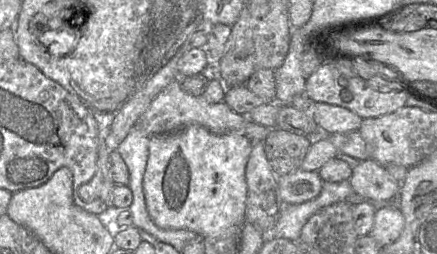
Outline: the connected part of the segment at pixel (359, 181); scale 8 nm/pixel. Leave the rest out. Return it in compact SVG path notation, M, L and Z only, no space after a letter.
M373 159L360 161L349 180L354 193L365 200L393 201L399 197L401 183Z

